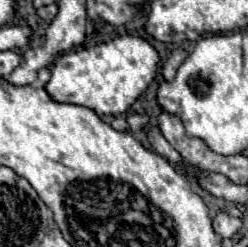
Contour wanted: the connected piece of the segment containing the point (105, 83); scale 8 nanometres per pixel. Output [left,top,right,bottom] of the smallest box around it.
[46,34,160,116]

